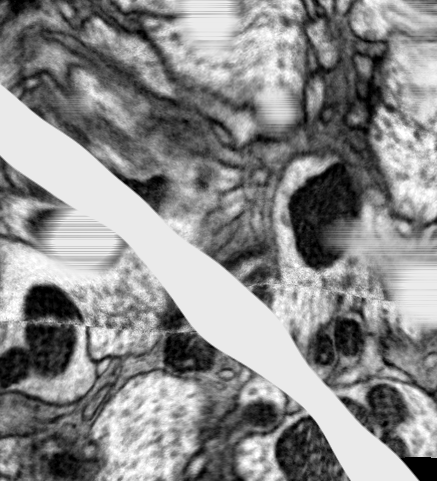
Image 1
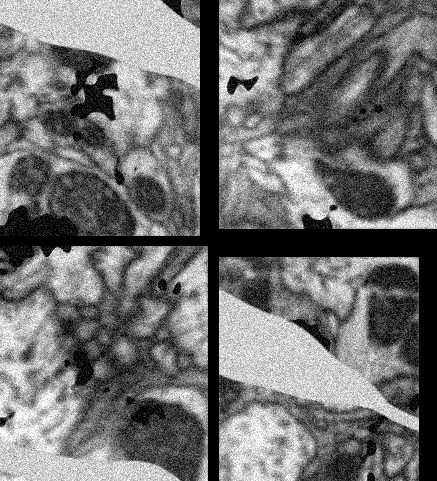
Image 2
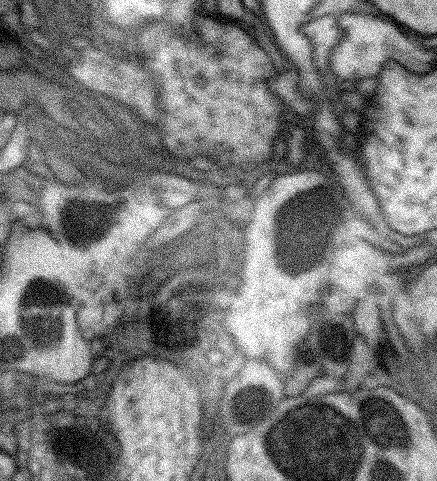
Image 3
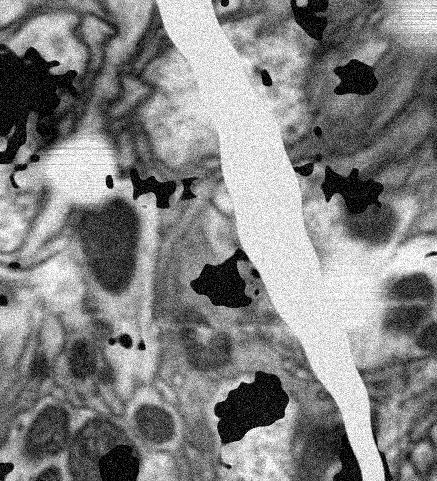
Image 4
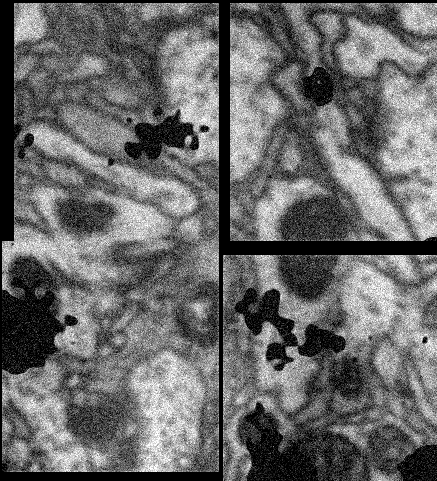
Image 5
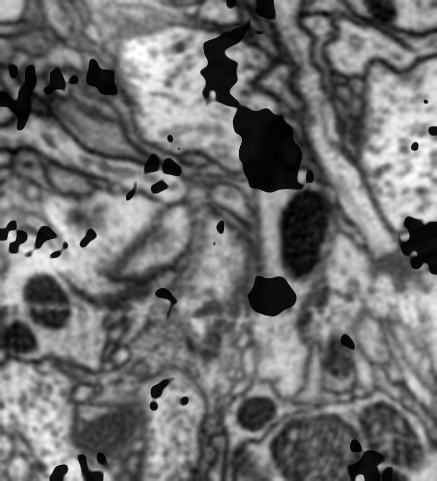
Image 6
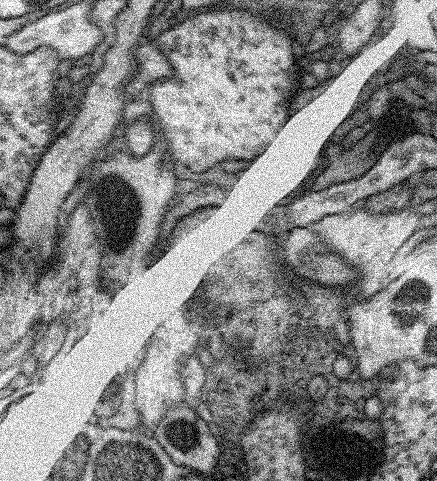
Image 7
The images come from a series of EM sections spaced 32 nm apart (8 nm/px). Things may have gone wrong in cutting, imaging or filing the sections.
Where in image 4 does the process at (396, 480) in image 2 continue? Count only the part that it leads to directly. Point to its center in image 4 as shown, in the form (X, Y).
(421, 456)

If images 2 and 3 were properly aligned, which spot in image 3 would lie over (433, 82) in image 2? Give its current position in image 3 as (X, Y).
(15, 125)

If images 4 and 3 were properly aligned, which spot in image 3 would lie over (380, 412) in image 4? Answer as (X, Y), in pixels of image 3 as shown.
(49, 424)

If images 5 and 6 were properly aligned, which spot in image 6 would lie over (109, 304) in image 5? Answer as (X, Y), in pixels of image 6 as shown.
(118, 319)

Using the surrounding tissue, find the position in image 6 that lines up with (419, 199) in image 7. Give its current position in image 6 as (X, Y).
(43, 185)

